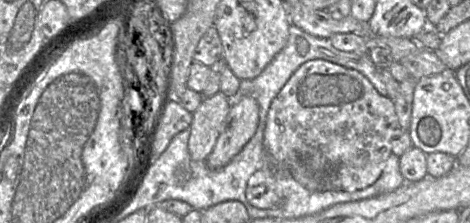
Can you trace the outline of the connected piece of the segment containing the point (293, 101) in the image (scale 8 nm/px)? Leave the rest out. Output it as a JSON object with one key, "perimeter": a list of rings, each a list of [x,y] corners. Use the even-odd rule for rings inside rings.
{"perimeter":[[[316,59],[303,63],[273,99],[267,114],[263,144],[268,154],[279,162],[285,163],[288,168],[293,162],[297,162],[305,163],[305,168],[324,169],[328,173],[333,172],[333,190],[331,191],[353,192],[367,188],[380,177],[388,157],[392,154],[391,138],[397,128],[400,128],[400,124],[395,111],[394,101],[390,97],[381,95],[368,78],[357,70],[346,68],[327,60]]]}

